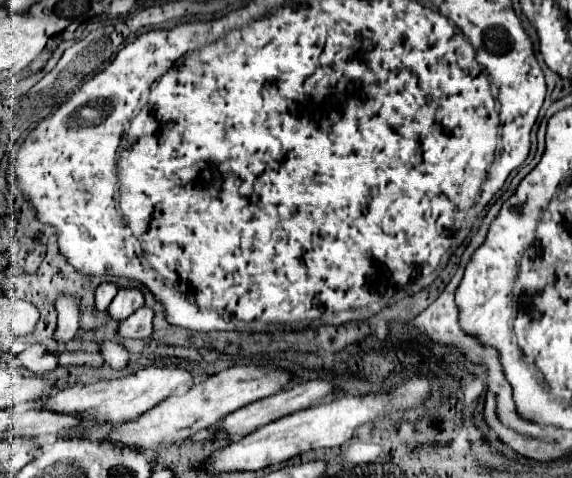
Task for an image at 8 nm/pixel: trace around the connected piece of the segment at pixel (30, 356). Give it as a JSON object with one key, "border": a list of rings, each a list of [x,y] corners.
{"border":[[[32,344],[22,354],[18,354],[18,362],[34,374],[48,374],[58,366],[58,356],[42,344]]]}

